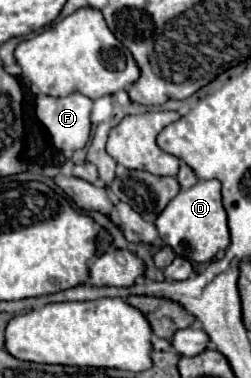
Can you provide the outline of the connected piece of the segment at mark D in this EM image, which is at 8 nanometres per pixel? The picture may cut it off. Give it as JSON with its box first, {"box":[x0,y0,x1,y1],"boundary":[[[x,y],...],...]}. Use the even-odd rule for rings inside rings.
{"box":[156,180,230,262],"boundary":[[[198,180],[192,188],[180,190],[156,218],[156,230],[164,244],[168,244],[178,256],[194,262],[210,262],[220,250],[226,250],[230,244],[226,212],[220,198],[220,182]]]}

